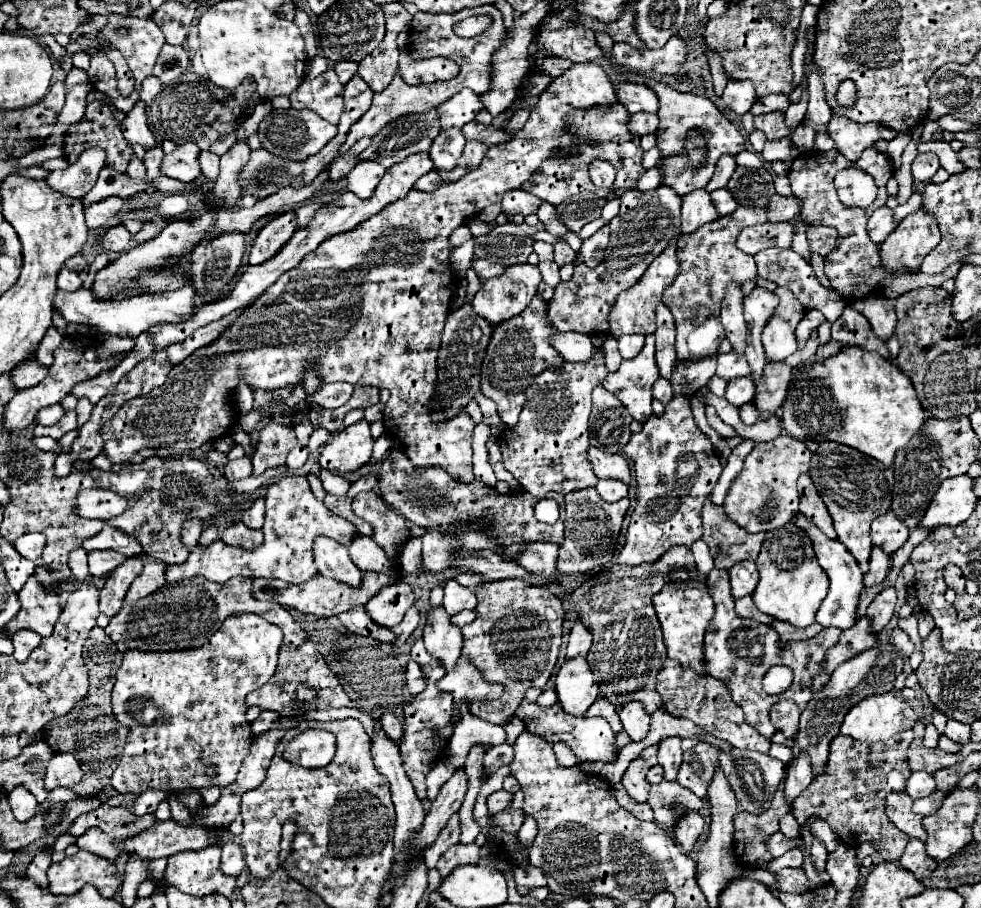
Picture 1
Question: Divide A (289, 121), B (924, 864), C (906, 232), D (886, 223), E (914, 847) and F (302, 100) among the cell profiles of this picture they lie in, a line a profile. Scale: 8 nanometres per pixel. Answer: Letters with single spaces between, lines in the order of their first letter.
A
B E
C
D
F

